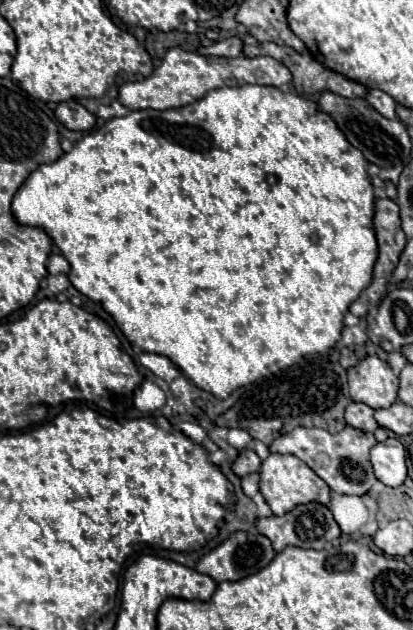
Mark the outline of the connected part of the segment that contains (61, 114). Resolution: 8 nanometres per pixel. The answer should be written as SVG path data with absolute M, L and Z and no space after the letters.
M75 100L61 102L55 110L55 116L63 126L67 126L69 130L79 130L79 132L89 132L97 124L95 114L91 114L85 106L81 106Z

